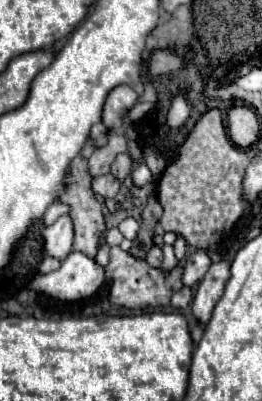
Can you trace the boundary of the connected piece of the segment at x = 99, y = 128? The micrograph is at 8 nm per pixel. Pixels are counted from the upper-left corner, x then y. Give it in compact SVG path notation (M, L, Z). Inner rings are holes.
M101 120L91 128L91 138L95 140L95 146L103 146L103 142L107 140L107 128Z

